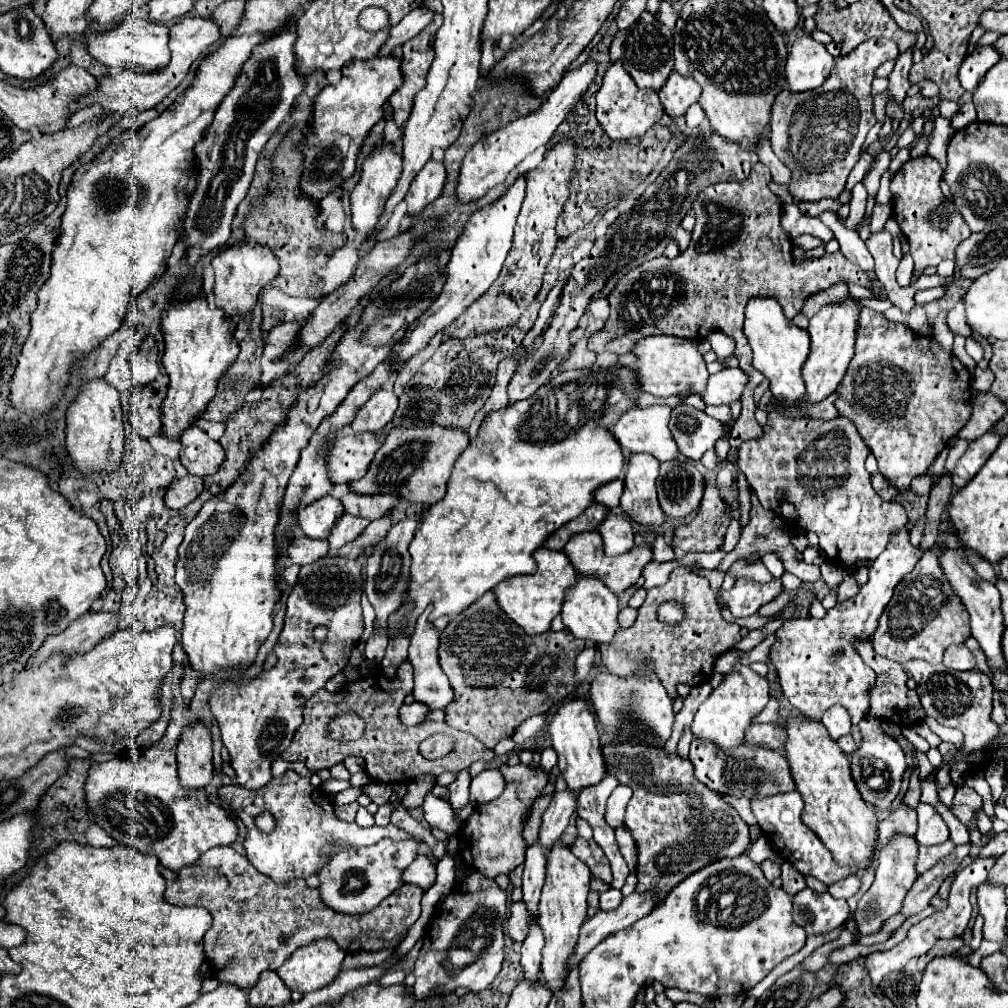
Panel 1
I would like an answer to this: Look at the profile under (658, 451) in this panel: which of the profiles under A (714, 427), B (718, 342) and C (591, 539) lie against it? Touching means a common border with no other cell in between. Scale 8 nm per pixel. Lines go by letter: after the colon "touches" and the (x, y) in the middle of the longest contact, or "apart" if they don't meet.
A: touches (673, 436)
B: apart
C: apart

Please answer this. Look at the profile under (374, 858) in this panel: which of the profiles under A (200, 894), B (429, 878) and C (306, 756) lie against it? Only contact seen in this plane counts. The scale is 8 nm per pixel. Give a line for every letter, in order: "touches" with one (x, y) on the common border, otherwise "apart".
A: touches (354, 913)
B: touches (406, 867)
C: apart

